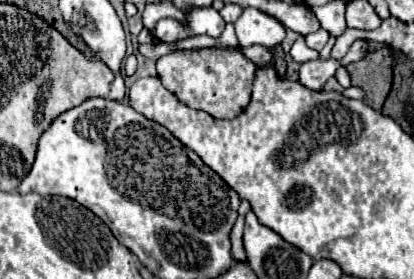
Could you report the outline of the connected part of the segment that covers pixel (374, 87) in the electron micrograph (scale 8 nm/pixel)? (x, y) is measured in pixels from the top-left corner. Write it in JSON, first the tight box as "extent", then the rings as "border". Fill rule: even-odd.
{"extent":[349,48,393,110],"border":[[[389,48],[375,50],[349,66],[353,86],[359,86],[365,90],[363,102],[375,110],[381,110],[391,90],[391,78],[393,78],[391,68],[393,68],[393,58]]]}

